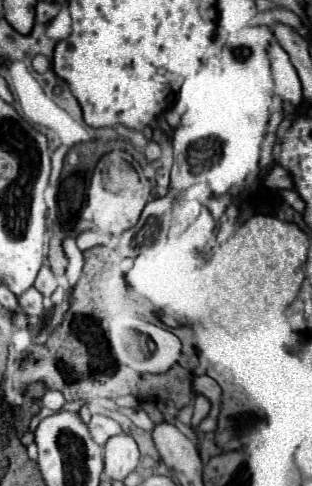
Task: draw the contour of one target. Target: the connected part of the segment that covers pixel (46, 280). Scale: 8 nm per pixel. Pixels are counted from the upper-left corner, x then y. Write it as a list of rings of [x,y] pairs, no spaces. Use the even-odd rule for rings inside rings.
[[[44,264],[44,266],[40,268],[38,278],[36,278],[36,282],[34,282],[34,288],[40,290],[46,300],[48,300],[48,298],[52,296],[52,292],[56,290],[56,276],[52,274],[52,270],[50,270],[48,264]]]

